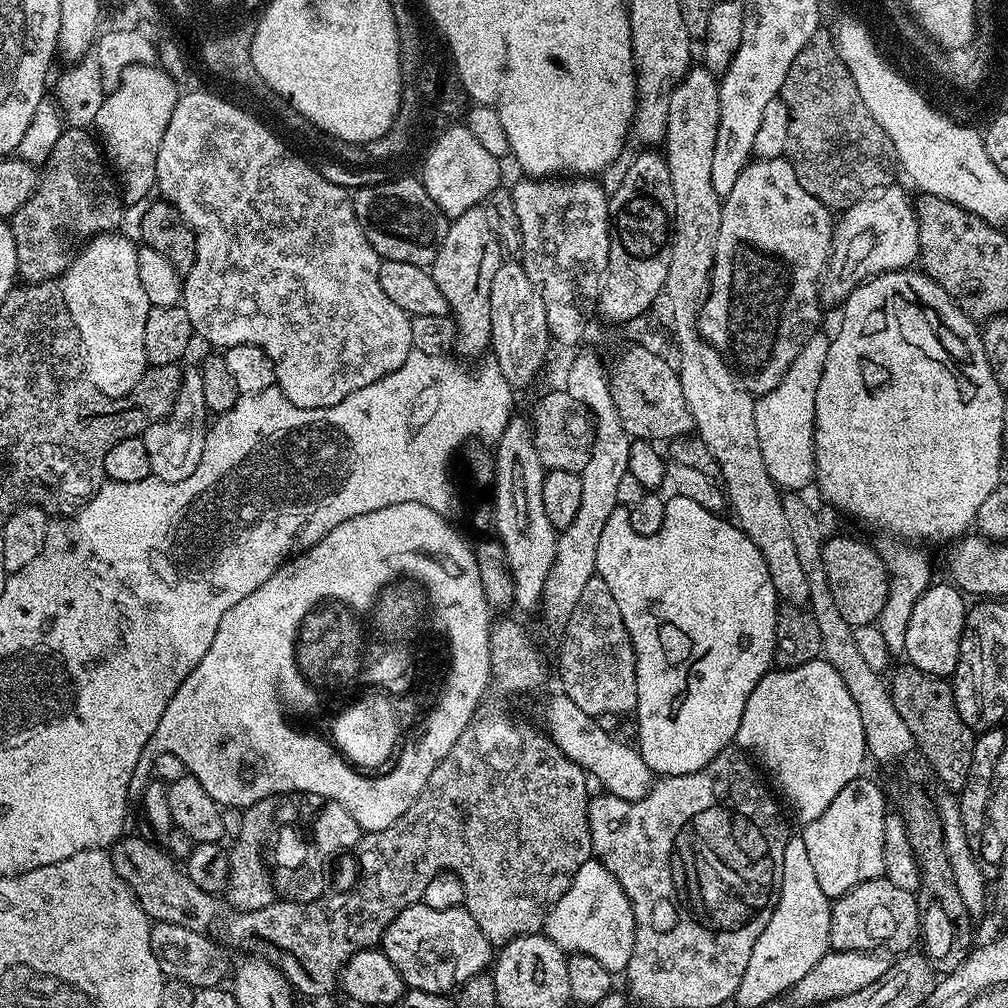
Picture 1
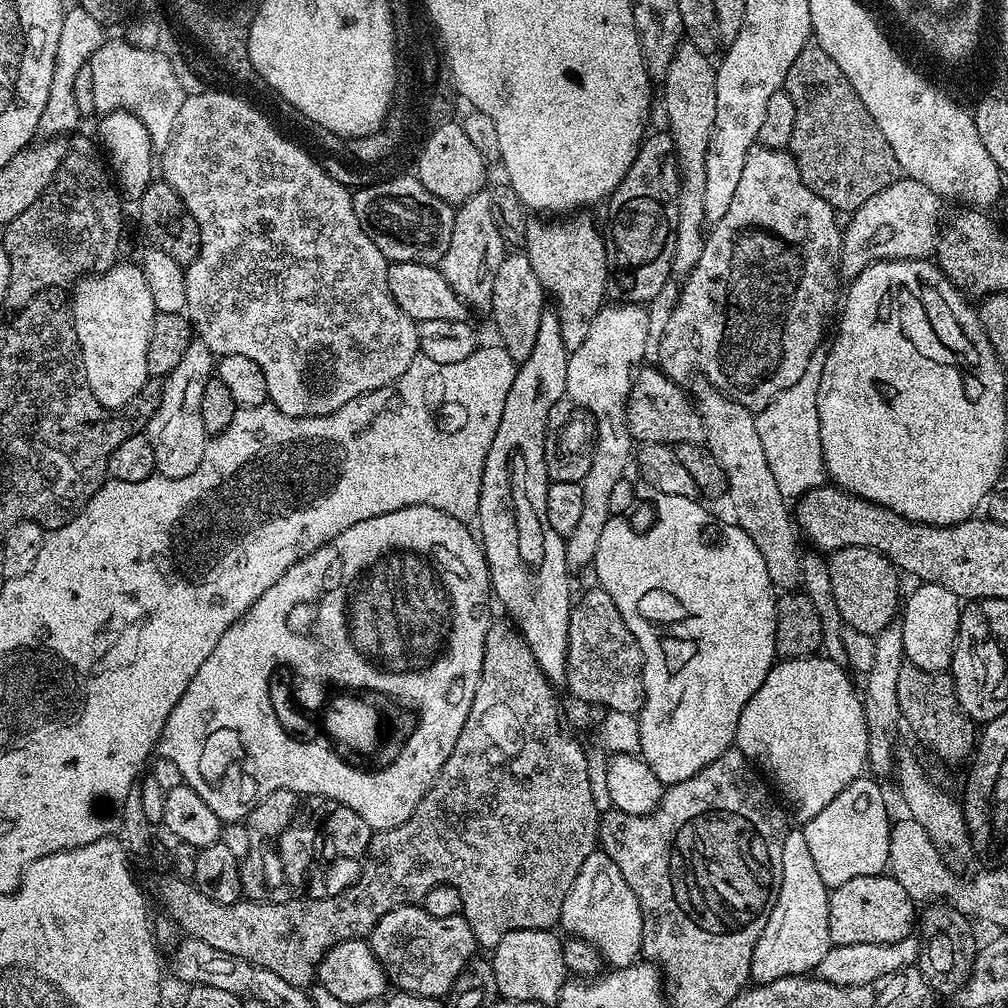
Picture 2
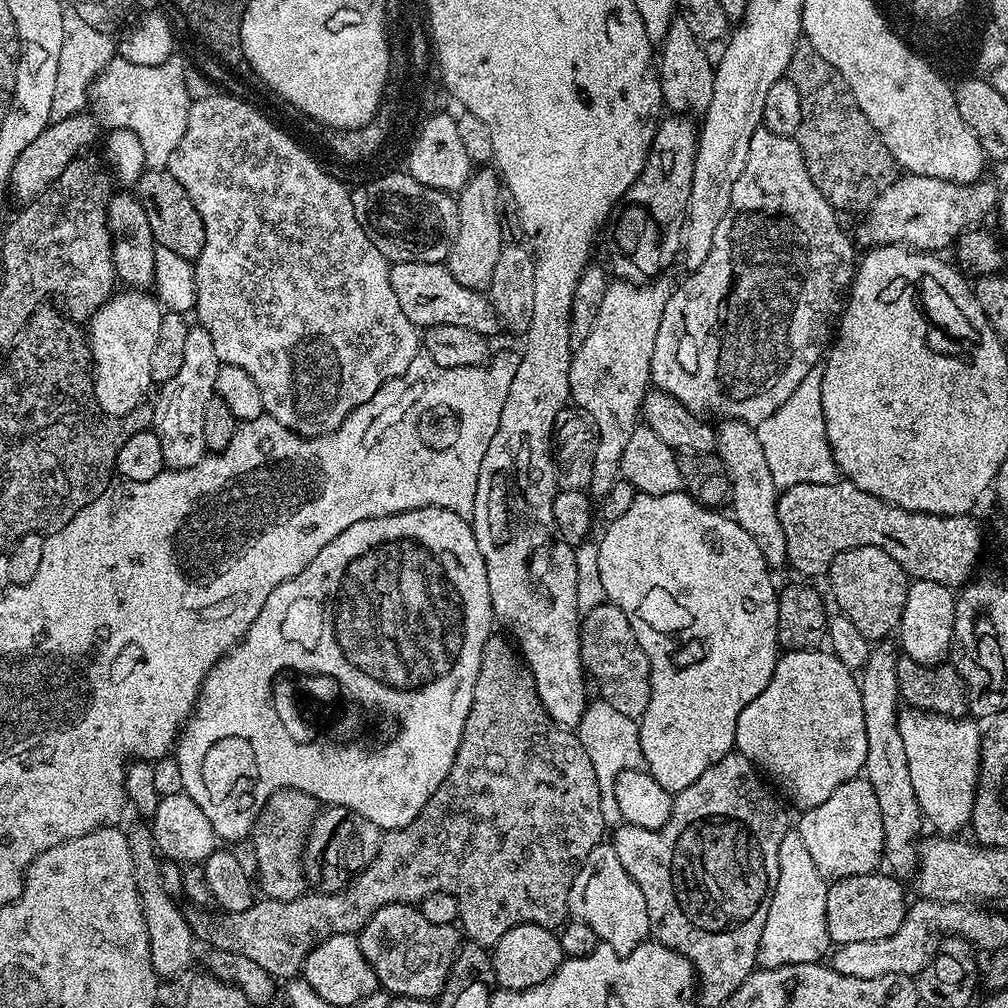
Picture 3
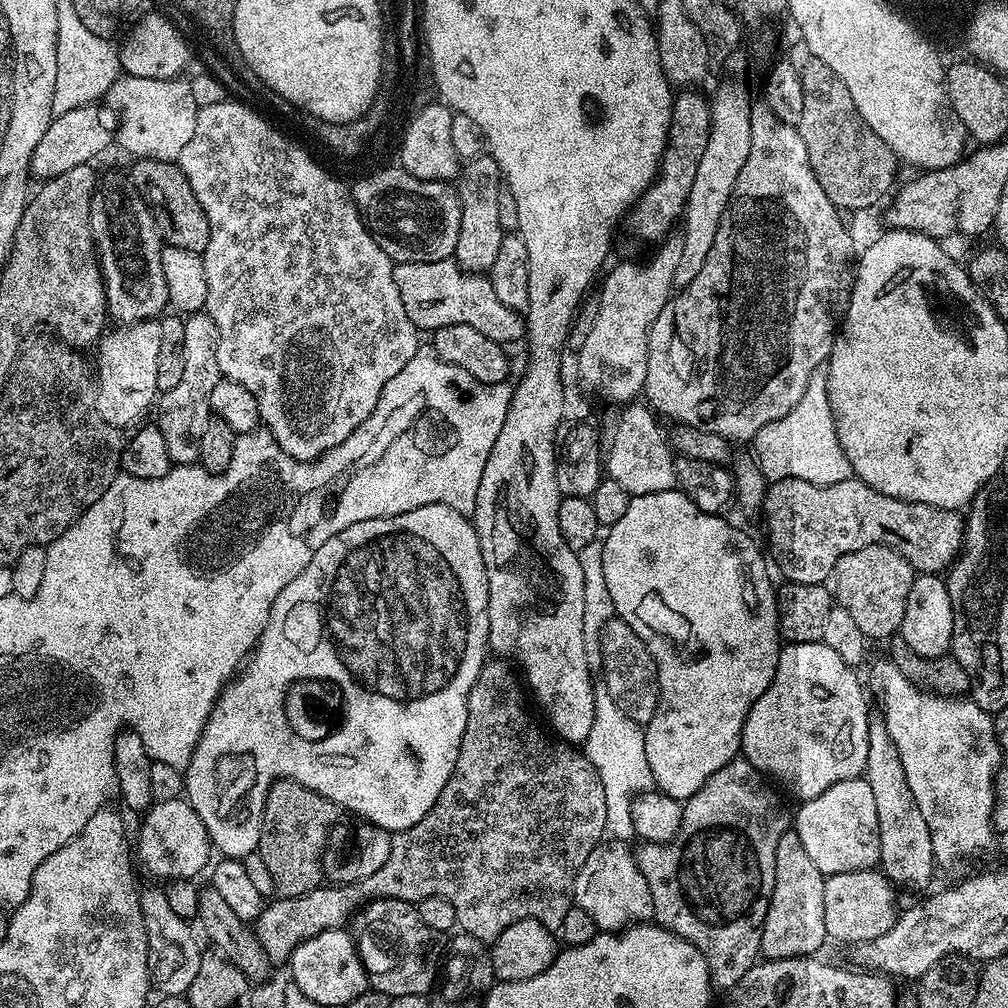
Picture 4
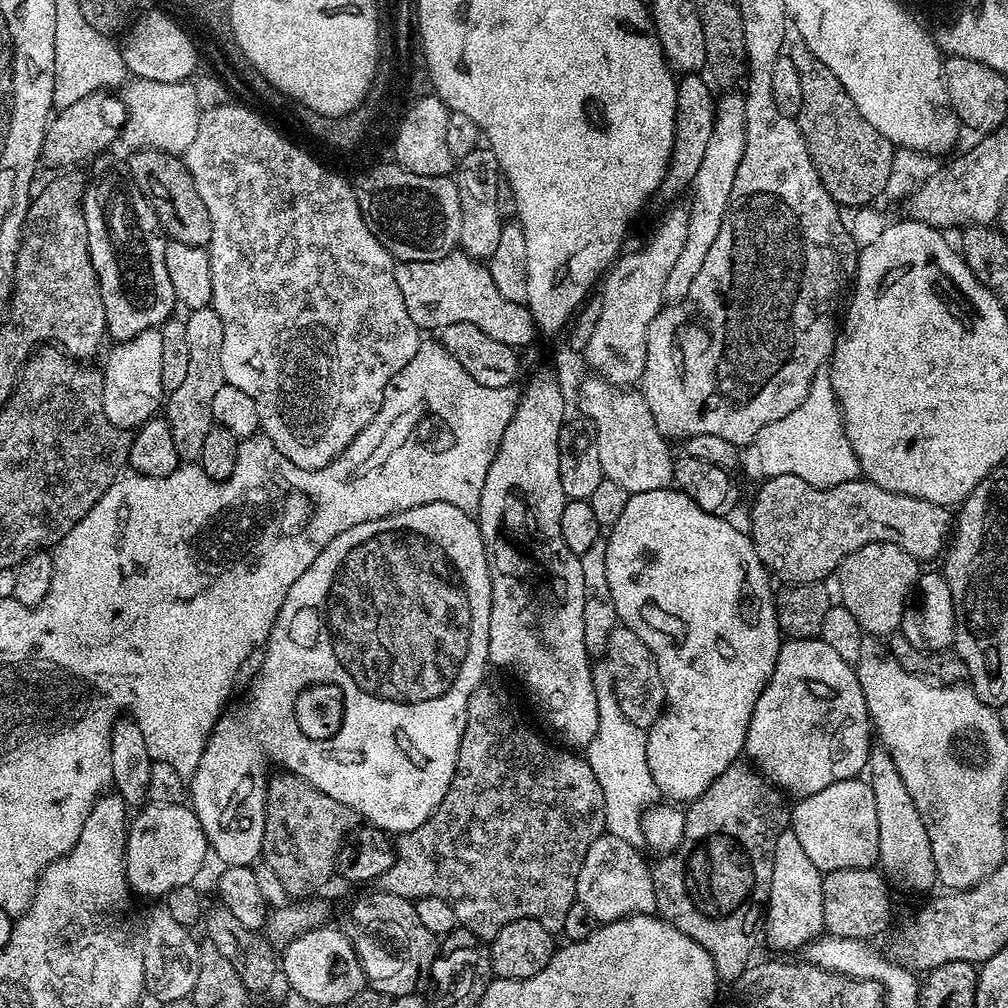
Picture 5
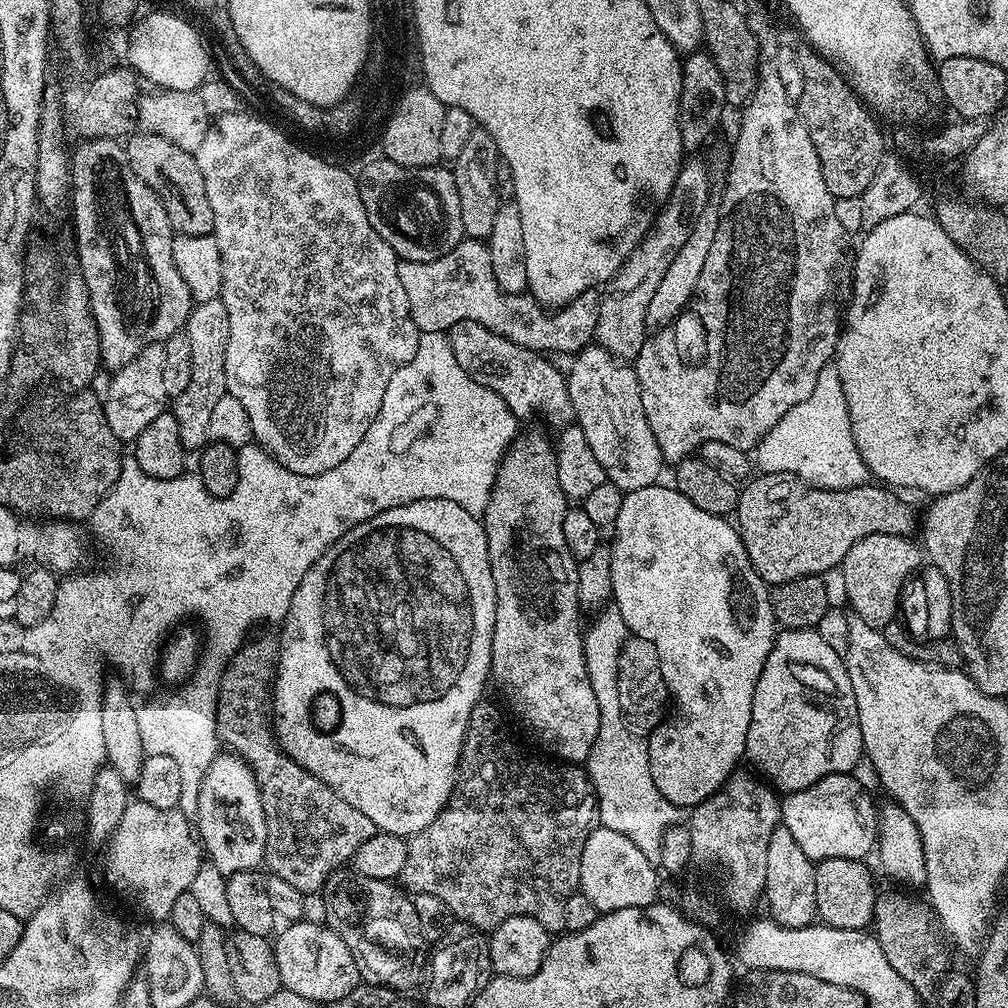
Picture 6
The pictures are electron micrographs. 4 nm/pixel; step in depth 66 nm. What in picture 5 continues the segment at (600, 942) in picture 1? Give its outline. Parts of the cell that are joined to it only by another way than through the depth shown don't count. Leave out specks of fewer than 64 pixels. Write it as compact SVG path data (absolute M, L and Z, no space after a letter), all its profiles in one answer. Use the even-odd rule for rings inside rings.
M607 834L597 838L586 850L586 858L578 870L576 879L576 898L578 903L586 906L586 910L590 910L590 914L594 914L594 918L600 924L625 920L628 916L651 916L656 912L652 870L649 861L644 861L644 854L641 849L630 846L630 842L622 842L622 838L614 838Z

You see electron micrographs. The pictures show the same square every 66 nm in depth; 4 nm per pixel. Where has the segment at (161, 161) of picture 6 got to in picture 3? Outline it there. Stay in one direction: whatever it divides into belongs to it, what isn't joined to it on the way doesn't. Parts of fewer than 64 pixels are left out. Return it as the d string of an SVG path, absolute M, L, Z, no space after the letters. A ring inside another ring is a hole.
M167 168L147 169L141 174L134 186L134 195L139 200L142 210L146 210L146 218L150 221L150 230L154 234L157 245L181 258L195 261L202 254L202 246L206 246L206 230L202 226L202 214L194 210L194 202L190 202L190 194L174 178Z

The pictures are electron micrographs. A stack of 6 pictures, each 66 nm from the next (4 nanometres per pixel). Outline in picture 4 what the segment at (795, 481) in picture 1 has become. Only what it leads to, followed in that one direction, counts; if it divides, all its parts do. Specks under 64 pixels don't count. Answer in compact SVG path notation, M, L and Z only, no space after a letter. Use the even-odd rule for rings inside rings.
M821 366L810 374L806 390L790 414L782 414L778 422L770 422L758 430L754 438L754 459L760 465L765 481L802 478L802 482L814 482L818 486L830 486L834 482L853 479L852 467L838 442L834 418L828 397L828 370Z

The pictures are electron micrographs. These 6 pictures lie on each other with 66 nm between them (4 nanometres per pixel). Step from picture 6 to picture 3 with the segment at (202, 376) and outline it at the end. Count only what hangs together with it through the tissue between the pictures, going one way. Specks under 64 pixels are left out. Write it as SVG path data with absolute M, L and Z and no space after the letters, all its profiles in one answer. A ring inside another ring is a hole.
M199 326L189 327L186 334L186 347L182 366L174 378L159 385L160 397L154 400L151 427L158 442L162 442L162 458L168 470L193 468L199 460L204 459L206 449L202 438L202 421L206 402L216 390L216 379L220 369L218 354L214 354L214 342L208 331Z

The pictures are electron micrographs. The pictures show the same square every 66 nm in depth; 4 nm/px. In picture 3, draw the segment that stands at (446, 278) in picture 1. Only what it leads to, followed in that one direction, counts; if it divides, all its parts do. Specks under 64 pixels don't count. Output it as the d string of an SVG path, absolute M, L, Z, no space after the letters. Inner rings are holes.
M480 166L473 171L455 197L458 210L458 234L454 238L454 246L450 250L446 266L450 274L454 274L454 278L458 278L458 282L462 282L462 286L470 290L488 289L494 278L494 266L498 262L498 254L506 240L499 212L495 206L498 188L501 185L501 177L491 167Z

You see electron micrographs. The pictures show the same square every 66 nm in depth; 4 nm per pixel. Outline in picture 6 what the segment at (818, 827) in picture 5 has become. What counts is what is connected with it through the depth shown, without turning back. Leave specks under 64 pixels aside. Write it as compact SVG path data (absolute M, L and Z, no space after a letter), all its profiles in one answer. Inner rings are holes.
M834 774L814 782L806 790L789 792L780 801L780 818L782 827L790 830L802 846L803 852L813 862L826 858L850 858L851 860L864 860L867 852L877 847L878 844L878 804L872 801L872 796L855 780L852 774Z

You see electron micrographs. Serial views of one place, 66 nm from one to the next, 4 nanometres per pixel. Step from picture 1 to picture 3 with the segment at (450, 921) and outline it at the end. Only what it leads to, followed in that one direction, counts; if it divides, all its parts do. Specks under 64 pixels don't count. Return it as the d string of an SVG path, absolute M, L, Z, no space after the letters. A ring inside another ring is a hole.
M391 904L382 906L368 919L358 933L360 949L370 962L370 966L376 975L377 985L385 992L391 992L393 996L405 996L406 998L422 998L435 1001L444 991L444 982L448 979L448 972L456 957L456 951L460 949L462 936L453 925L434 926L434 922L422 918L419 907L411 904Z

